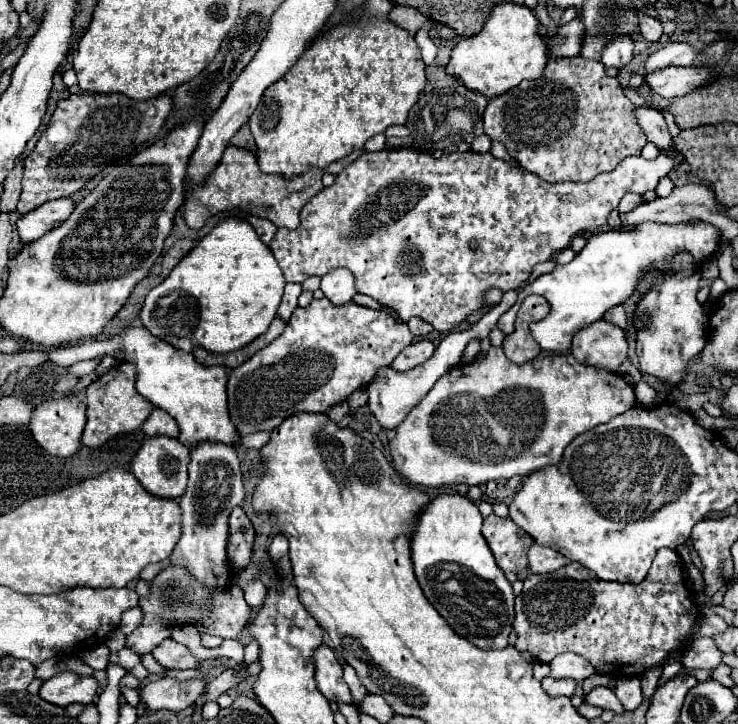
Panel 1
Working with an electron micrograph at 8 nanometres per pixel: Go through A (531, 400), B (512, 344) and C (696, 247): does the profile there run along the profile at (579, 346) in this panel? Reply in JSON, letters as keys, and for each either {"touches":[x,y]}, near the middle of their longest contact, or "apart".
{"A":{"touches":[591,366]},"B":"apart","C":{"touches":[582,329]}}

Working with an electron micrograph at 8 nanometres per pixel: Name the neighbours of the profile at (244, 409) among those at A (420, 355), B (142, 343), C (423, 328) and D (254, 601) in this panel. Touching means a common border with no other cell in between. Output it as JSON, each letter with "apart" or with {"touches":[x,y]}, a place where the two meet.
{"A":{"touches":[402,350]},"B":{"touches":[227,406]},"C":{"touches":[410,331]},"D":"apart"}

